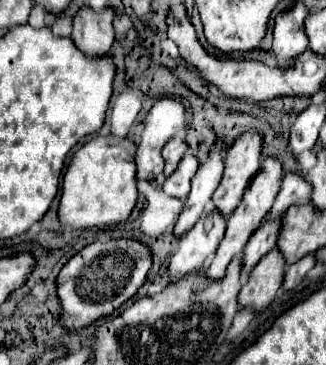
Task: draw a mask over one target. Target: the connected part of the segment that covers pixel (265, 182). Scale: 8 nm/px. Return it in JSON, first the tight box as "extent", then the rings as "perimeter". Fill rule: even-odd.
{"extent":[206,157,284,279],"perimeter":[[[264,157],[262,163],[260,163],[260,173],[256,173],[256,177],[252,179],[252,185],[248,185],[248,189],[244,191],[244,197],[240,201],[240,205],[236,207],[236,213],[232,213],[232,217],[228,217],[228,229],[226,229],[226,235],[222,239],[222,243],[218,245],[216,249],[216,257],[214,261],[210,263],[210,267],[206,269],[206,275],[210,279],[220,279],[228,267],[228,263],[232,261],[232,257],[240,255],[248,237],[254,233],[254,229],[260,225],[260,221],[268,215],[268,209],[272,207],[272,201],[280,189],[280,181],[284,177],[284,169],[282,169],[282,163],[276,159],[276,157]]]}

